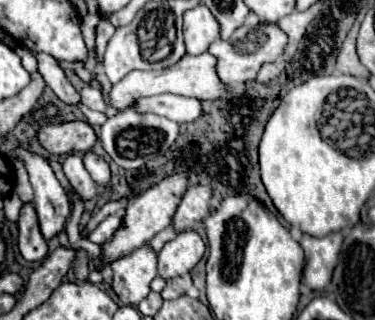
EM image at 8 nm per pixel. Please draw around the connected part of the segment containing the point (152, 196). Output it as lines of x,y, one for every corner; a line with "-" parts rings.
174,173
174,175
168,175
164,177
162,181
158,181
156,185
152,185
150,189
146,189
144,193
136,195
128,207
126,207
126,215
124,215
124,227
120,227
112,241
108,241
106,245
102,245
102,261
108,265
110,261
138,249
140,245
148,243
158,231
162,231
164,227
168,227
172,223
172,217
182,201
182,195
186,193
188,189
188,177
186,173

